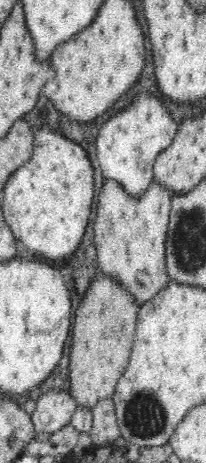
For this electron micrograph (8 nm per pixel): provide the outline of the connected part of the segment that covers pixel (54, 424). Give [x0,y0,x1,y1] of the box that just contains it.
[31,392,77,433]

